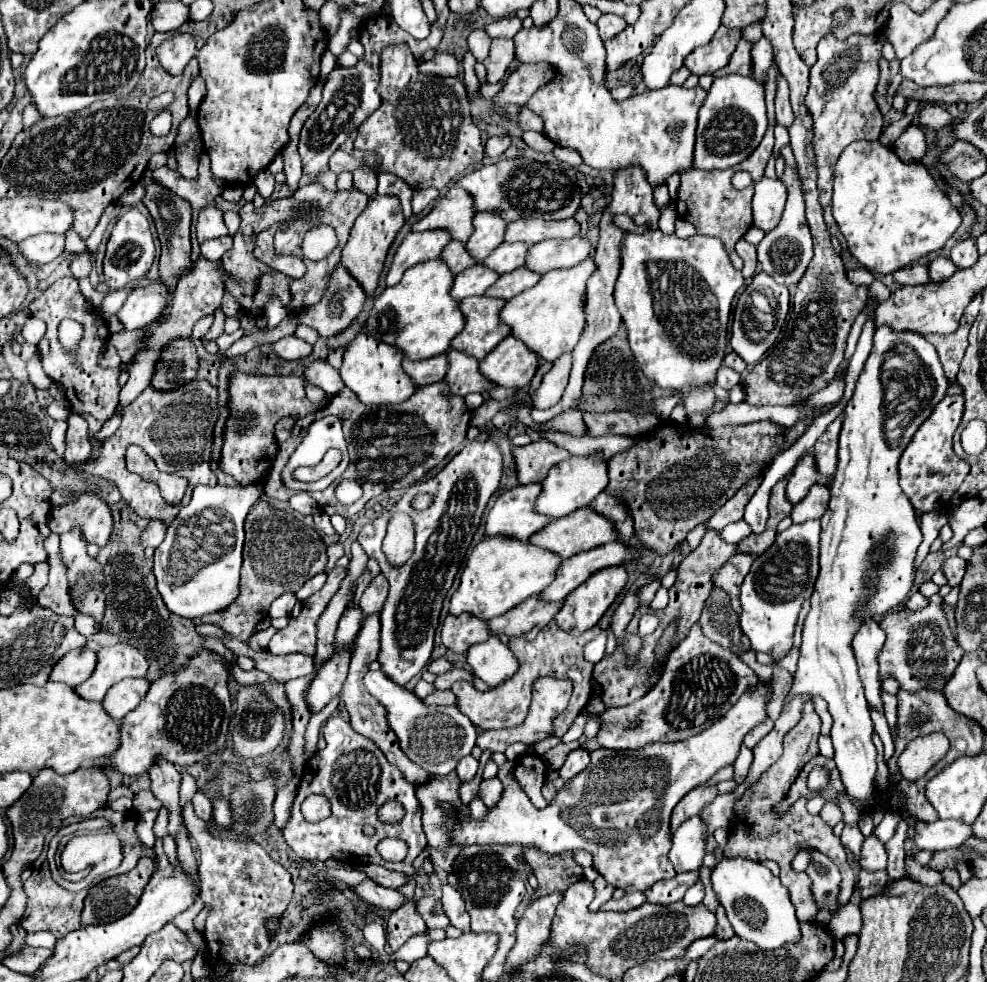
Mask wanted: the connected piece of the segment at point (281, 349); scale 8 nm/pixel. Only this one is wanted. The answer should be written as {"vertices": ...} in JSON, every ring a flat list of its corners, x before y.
{"vertices":[[286,336,274,344,274,352,284,360,300,360,312,354,312,346,296,336]]}

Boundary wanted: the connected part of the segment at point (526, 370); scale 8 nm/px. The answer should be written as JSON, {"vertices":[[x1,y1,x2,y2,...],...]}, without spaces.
{"vertices":[[508,336,480,362,480,372,498,386,522,388,530,384,538,366,540,358,524,342]]}

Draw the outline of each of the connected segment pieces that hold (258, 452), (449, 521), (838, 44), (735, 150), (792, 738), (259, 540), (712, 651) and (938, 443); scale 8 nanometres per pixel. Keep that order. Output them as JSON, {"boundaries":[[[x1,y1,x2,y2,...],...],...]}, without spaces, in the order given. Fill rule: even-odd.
{"boundaries":[[[234,372,230,380,230,418,224,430,220,468,232,474,242,486,264,480,278,450,274,438,276,422,286,416,302,418,306,414,314,414,316,410,320,410,320,406,312,404,304,394,304,378,252,376,244,372]],[[492,440,468,442,432,480,410,486,404,492,404,496,394,504,394,508,382,512,376,520,368,522,358,534,360,546,370,558,378,560,382,572,390,582,390,592,380,612,382,632,378,660,388,678,392,678,400,686,406,686,410,678,420,674,430,660,434,632,438,626,444,596,454,582,454,576,460,568,462,558,466,556,474,532,478,530,482,512,490,496,500,486,500,478,502,478,502,454,498,444],[420,492,428,492,434,498,434,502,426,510,412,508,412,500],[394,512,410,514,416,528,414,554,402,566,392,566,382,552,386,526]],[[882,32,860,36,852,34,846,40,836,40,826,34,816,48,818,60,810,68,810,90,806,94,806,108,814,118,814,152,818,166,818,192,824,208,826,226,830,234,840,238,836,220,832,218,832,172,842,150,856,140,878,140,882,134,882,114,874,102,874,90,880,78,878,62,882,60,886,36]],[[740,74,714,78,712,88,708,90,708,96,698,114,692,166,700,170,724,170,740,164,760,144,766,126,768,118,764,104,764,86,756,78]],[[812,700,804,703,802,710,802,720,792,728,792,732,788,732,784,736,784,754,780,756,778,762,774,762,762,776,760,780,746,790,746,794,738,800,738,804,734,806,736,810,736,820,734,820,734,828,730,834,730,840,724,848,724,856,736,856,736,854,744,854,746,858,758,860,758,858,770,858,774,862,778,862,780,866,780,880,782,884,788,888,790,892,790,900,796,908,796,916,802,922,812,922,816,918,816,900,812,894,812,882,806,876,806,872,796,872,792,870,792,860,796,856,796,852,802,846,812,846,816,850,822,850,828,858,832,858,832,862,838,866,840,874,842,874,842,884,840,884,840,894,838,894,838,902,840,906,846,904,854,892,854,882,856,882,856,874,852,870,852,866,846,860,846,852,840,844,840,840,832,834,832,828,822,821,819,815,810,814,806,810,807,798,800,798,786,816,776,818,770,808,772,804,776,804,782,796,786,796,790,784,796,780,798,770,804,768,806,762,810,762,814,756,818,756,818,736,820,736,820,716,814,710]],[[258,500,246,516,246,542,240,596,226,608,208,616,200,616,194,624,214,624,226,634,248,642,256,624,268,616,270,604,284,592,296,592,312,576,326,570,326,544,314,528,308,528,300,518,276,510,266,500]],[[696,624,688,632,688,636,672,650,664,666,664,674,644,698,636,700,630,706,608,708,602,712,604,722,632,722,632,718,640,718,640,726,626,732,622,732,620,726,602,726,598,742,600,746,612,750,640,750,644,744,686,740,712,726,716,718,722,718,722,714,726,714,736,704,740,694,744,694,744,690,752,686,752,682,758,682,756,672,750,666,742,664,734,652,724,650,716,642,704,638]],[[954,394,946,396,936,410,930,414,930,418,920,426,920,430,914,434,912,442,906,446,900,464,898,464,898,474,900,474,900,486,916,512,932,512,932,510,942,510,944,502,960,488,964,476,968,474,968,464,956,458,952,452,952,436,962,420,964,412,964,396]]]}

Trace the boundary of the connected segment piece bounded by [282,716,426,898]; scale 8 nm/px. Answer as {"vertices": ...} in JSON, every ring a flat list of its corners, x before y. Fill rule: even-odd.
{"vertices":[[332,716,324,728,326,748,316,752,308,764,306,772,300,780,298,794,294,798,290,818,286,826,282,828,282,836,286,844,304,860,328,860,334,858,338,862,344,862,352,868,364,866,364,864,380,864,390,870,406,872,412,882,408,886,402,886,402,894,408,894,408,898,414,896,414,870,412,860,426,848,426,836,422,830,422,810,420,802,416,802,416,788,408,786,404,782,404,776,396,766,392,766,384,754,376,748,376,744,362,734,356,734,348,720,338,720,338,716],[310,794,322,794,328,798,332,806,332,814,326,820,308,824,304,816,300,814,300,804],[386,802,400,802,406,810,404,818,398,822,382,822,378,816,378,808],[362,824,372,824,376,828,376,836,366,838,362,834],[384,838,400,838,408,844,408,856,402,862,388,862,378,852,376,846],[350,854,350,856,348,856]]}

